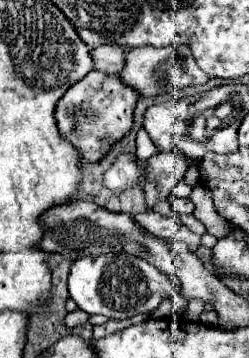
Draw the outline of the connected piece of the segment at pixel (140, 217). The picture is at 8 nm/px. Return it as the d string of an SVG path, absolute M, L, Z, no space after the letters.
M153 210L137 214L135 222L141 224L149 234L159 236L159 238L175 238L175 234L179 230L179 224L181 224L177 218L169 218L169 216L157 214Z

